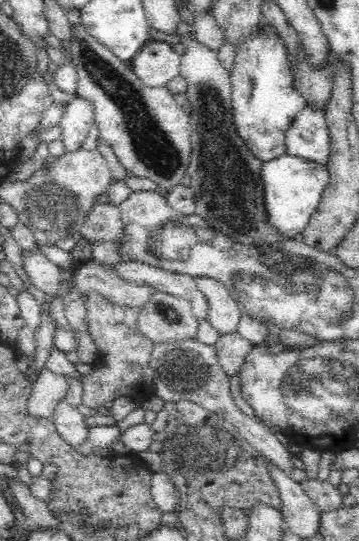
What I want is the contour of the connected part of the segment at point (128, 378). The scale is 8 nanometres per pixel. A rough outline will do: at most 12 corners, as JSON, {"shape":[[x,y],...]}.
{"shape":[[83,295],[99,361],[79,377],[82,404],[154,394],[137,309]]}

